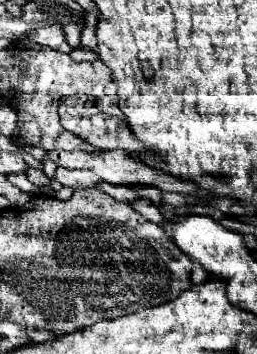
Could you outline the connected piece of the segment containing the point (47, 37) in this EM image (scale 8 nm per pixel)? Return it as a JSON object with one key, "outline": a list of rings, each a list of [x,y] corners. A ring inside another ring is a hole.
{"outline":[[[53,23],[53,25],[47,25],[47,27],[39,27],[37,31],[33,31],[31,39],[41,43],[41,45],[47,45],[51,49],[63,51],[63,53],[71,53],[73,51],[73,47],[67,43],[65,25],[63,23]]]}

